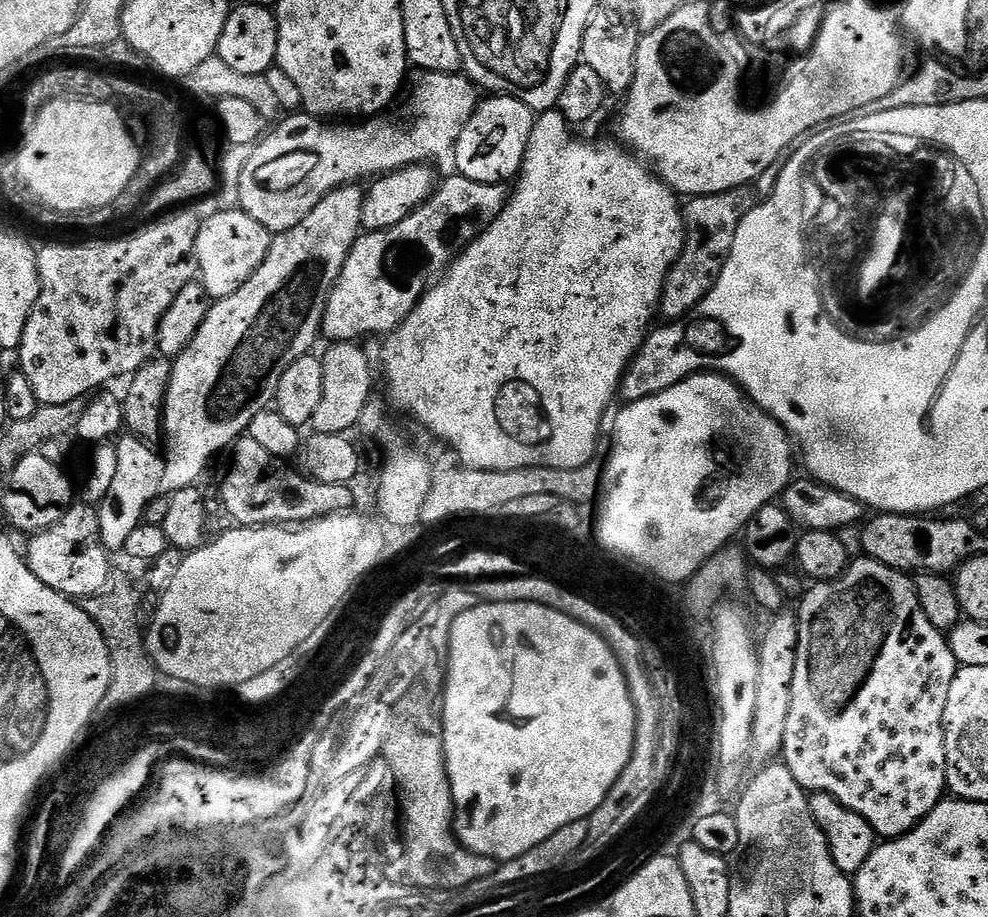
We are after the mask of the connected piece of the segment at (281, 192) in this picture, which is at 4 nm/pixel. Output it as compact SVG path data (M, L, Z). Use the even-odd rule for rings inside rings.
M420 72L412 84L412 93L401 112L381 114L363 122L356 122L353 128L339 128L339 123L325 122L323 119L307 114L292 114L276 129L269 131L251 149L251 156L242 170L239 207L254 222L258 222L268 232L279 234L298 226L322 198L329 196L336 188L355 185L363 176L379 178L411 164L428 164L439 156L453 151L456 140L462 134L466 122L476 113L478 103L477 85L463 74L450 72Z

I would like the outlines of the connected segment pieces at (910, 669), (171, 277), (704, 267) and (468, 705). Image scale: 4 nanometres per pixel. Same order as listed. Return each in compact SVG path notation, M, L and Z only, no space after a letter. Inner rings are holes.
M853 559L837 580L820 582L809 587L799 601L798 607L800 607L798 662L794 662L794 686L790 694L790 718L786 718L782 762L788 767L790 774L794 774L794 782L798 782L798 786L804 789L805 793L830 794L830 798L854 810L854 814L862 814L862 818L870 822L877 837L884 840L897 840L898 837L904 836L910 829L921 824L932 813L934 806L938 806L946 796L948 779L946 778L944 715L946 698L950 698L950 682L954 682L958 667L954 654L947 644L945 633L930 626L930 618L922 614L913 577L877 560Z
M173 210L159 222L153 223L156 224L153 228L148 228L145 232L136 232L133 236L124 236L121 240L100 240L97 244L48 244L44 249L41 247L37 251L36 265L40 271L40 297L32 308L30 318L26 322L26 330L22 334L22 342L18 349L18 357L20 356L18 368L26 374L26 378L30 378L30 386L34 386L34 394L38 394L41 405L65 404L85 399L89 394L111 385L108 383L118 379L119 376L131 377L132 373L137 372L157 355L158 326L162 322L162 316L166 314L166 310L170 310L170 304L174 302L174 298L178 298L182 288L197 279L196 243L201 223L201 217L199 215L196 217L192 210Z
M779 163L771 164L753 184L724 190L722 194L693 196L683 205L686 229L684 249L676 264L668 271L668 280L664 284L664 293L660 295L658 305L659 315L664 315L665 321L683 320L710 294L730 254L730 246L734 246L734 234L738 234L742 218L746 218L750 210L754 210L762 201L770 198L780 177L780 169Z
M526 600L522 602L502 602L501 604L478 602L472 609L463 612L461 616L453 622L449 636L446 685L443 689L442 725L445 764L448 767L449 780L453 788L453 800L456 803L454 827L456 839L459 840L459 844L462 848L467 848L474 853L474 855L490 856L497 862L507 862L518 858L522 854L526 854L530 850L538 848L542 842L546 842L546 838L550 838L550 834L558 834L558 830L562 830L562 826L570 826L570 822L587 820L589 816L595 814L598 810L598 806L602 806L602 802L606 802L610 790L614 790L614 784L622 778L622 774L632 758L632 752L636 749L636 712L634 702L631 700L631 692L628 689L627 680L623 674L623 667L612 651L611 646L603 637L596 633L594 629L588 628L582 622L576 621L574 618L568 617L566 614L556 609L547 608L541 604L529 604Z

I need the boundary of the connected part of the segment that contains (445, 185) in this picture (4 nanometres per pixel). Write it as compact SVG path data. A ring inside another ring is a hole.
M452 174L449 180L441 179L432 197L428 199L427 204L423 204L420 208L410 213L406 218L402 218L402 222L398 222L389 228L383 228L381 232L365 231L356 237L354 246L350 250L350 254L346 258L346 262L342 266L342 274L338 274L338 278L334 282L334 286L328 295L326 302L326 310L324 311L324 326L322 329L323 339L328 342L360 342L363 336L380 336L387 337L404 319L414 310L414 306L418 306L418 302L424 296L424 293L432 287L434 281L451 265L457 255L464 251L485 228L488 228L493 221L496 220L498 214L503 210L505 204L508 203L510 195L509 189L504 184L483 184L482 182L474 182L470 178L459 174Z

